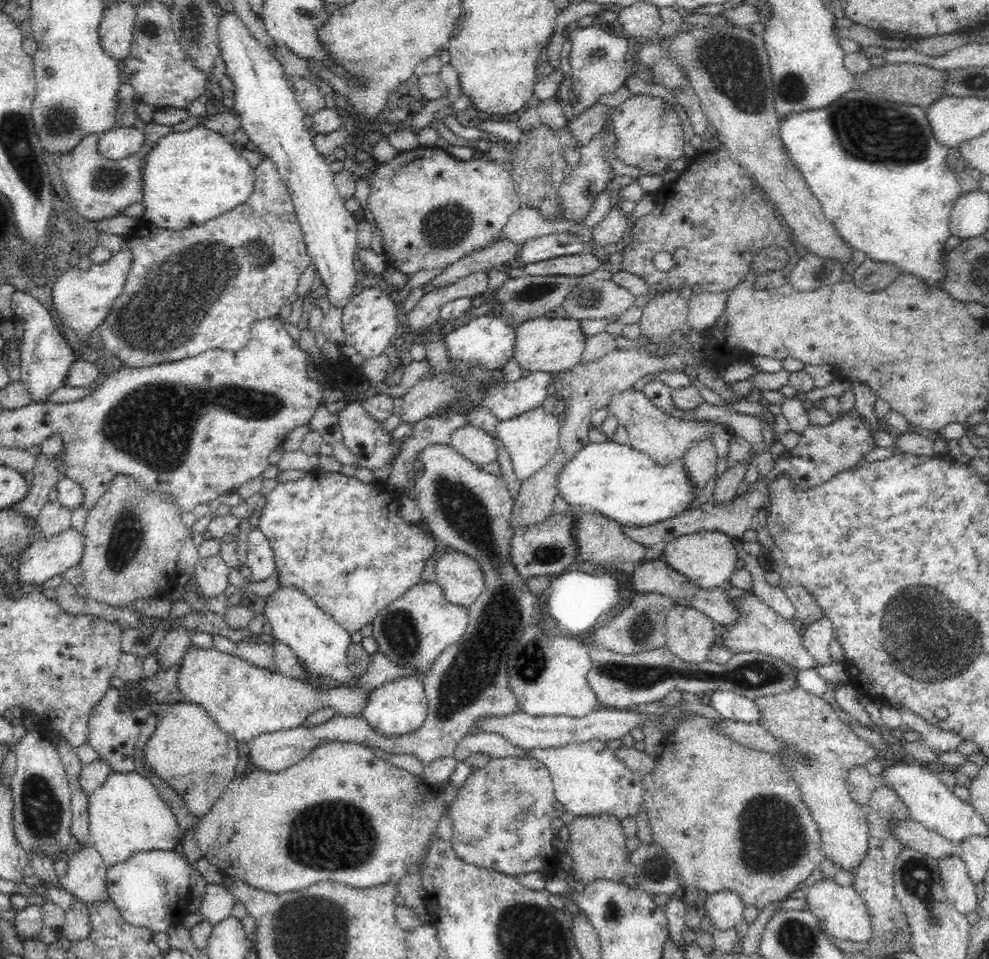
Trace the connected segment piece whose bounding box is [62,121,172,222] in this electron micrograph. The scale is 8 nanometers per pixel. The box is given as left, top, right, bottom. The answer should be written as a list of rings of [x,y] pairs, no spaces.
[[[154,121],[147,123],[142,130],[144,142],[141,150],[131,158],[112,161],[98,153],[99,134],[90,133],[84,137],[72,152],[74,166],[62,171],[64,192],[74,204],[78,214],[89,221],[96,222],[103,218],[110,218],[123,214],[123,210],[142,200],[142,169],[144,160],[150,154],[159,138],[171,133],[170,126],[158,124]]]

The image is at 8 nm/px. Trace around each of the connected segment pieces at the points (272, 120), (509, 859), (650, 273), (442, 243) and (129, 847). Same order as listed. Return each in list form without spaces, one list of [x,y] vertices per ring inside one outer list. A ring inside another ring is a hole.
[[[226,12],[219,18],[218,51],[225,64],[225,72],[234,85],[233,109],[240,119],[241,128],[253,142],[261,155],[266,155],[278,168],[283,183],[288,189],[295,213],[300,223],[303,242],[315,266],[315,271],[326,286],[328,301],[334,309],[344,309],[352,300],[352,290],[359,275],[354,269],[354,250],[357,248],[357,221],[352,212],[344,207],[345,201],[338,194],[334,184],[335,174],[330,170],[324,158],[316,151],[313,137],[304,125],[305,113],[295,99],[289,82],[285,81],[283,67],[264,44],[251,36],[242,20],[235,12]]]
[[[508,756],[503,759],[490,759],[479,769],[472,769],[465,784],[458,788],[455,801],[451,804],[446,821],[453,827],[450,840],[455,855],[466,864],[478,868],[488,868],[515,877],[528,872],[549,875],[559,866],[561,847],[553,843],[552,819],[555,817],[555,793],[553,780],[546,766],[532,758]]]
[[[721,145],[717,150],[702,151],[697,153],[680,172],[676,179],[663,183],[660,189],[653,194],[654,210],[644,215],[629,229],[630,236],[621,248],[623,254],[622,268],[646,281],[654,294],[666,292],[666,290],[682,290],[688,286],[693,294],[709,292],[710,294],[734,290],[748,275],[751,275],[750,262],[754,262],[754,256],[762,252],[762,248],[782,248],[789,253],[789,262],[796,258],[796,262],[790,266],[786,263],[779,273],[766,275],[769,286],[780,286],[789,283],[791,270],[798,264],[801,251],[794,251],[796,241],[792,238],[792,232],[786,231],[786,223],[783,216],[775,208],[774,202],[758,186],[755,179],[746,168],[741,167],[730,152]],[[658,252],[672,254],[675,265],[666,272],[654,267],[654,256]]]
[[[420,146],[419,148],[412,149],[410,151],[402,151],[393,160],[386,163],[379,163],[377,166],[370,170],[366,174],[366,181],[370,185],[370,194],[368,196],[367,214],[372,214],[374,222],[376,222],[376,228],[380,230],[380,234],[383,238],[383,252],[387,260],[389,267],[403,272],[406,276],[411,277],[420,270],[432,270],[432,268],[446,268],[458,262],[461,258],[476,254],[480,250],[484,250],[494,242],[498,242],[500,239],[500,232],[504,230],[508,218],[520,208],[522,205],[520,197],[516,187],[514,186],[513,177],[511,173],[498,165],[489,163],[485,158],[479,160],[471,159],[468,162],[462,160],[456,160],[453,156],[449,155],[446,150],[441,149],[438,146]]]
[[[112,772],[106,782],[89,796],[89,835],[91,844],[102,857],[103,863],[109,868],[124,861],[138,852],[150,850],[175,850],[178,837],[184,835],[179,829],[176,817],[152,785],[149,778],[134,772]]]

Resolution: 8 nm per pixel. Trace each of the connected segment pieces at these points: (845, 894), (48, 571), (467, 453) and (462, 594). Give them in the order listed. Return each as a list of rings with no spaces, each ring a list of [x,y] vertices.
[[[820,879],[805,889],[807,909],[819,920],[829,936],[852,942],[870,942],[873,928],[864,901],[852,886],[842,886],[830,879]]]
[[[71,527],[69,530],[52,537],[42,537],[24,550],[24,554],[19,558],[20,567],[17,570],[18,582],[20,584],[42,585],[54,576],[62,575],[69,568],[81,562],[83,552],[84,536],[75,532]]]
[[[468,422],[451,434],[450,445],[456,452],[480,467],[498,458],[498,446],[494,438]]]
[[[459,551],[436,559],[435,578],[448,602],[467,609],[478,600],[485,586],[479,564]]]

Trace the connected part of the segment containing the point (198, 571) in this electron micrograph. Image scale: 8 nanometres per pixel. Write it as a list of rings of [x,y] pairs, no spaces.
[[[221,556],[201,559],[194,566],[195,585],[201,596],[214,598],[224,594],[228,586],[228,575],[231,569]]]

